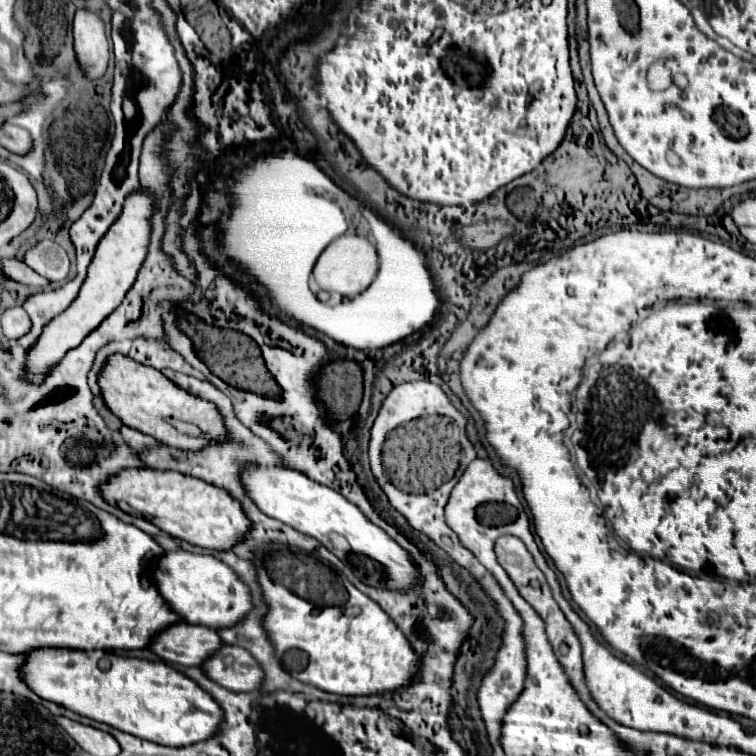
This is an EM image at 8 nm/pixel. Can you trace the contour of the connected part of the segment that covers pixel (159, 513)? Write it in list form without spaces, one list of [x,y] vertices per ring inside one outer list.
[[[129,468],[119,472],[119,476],[111,476],[111,480],[103,484],[103,500],[117,508],[123,506],[125,512],[145,518],[173,538],[207,550],[229,550],[243,540],[251,524],[241,504],[223,488],[215,488],[193,476],[155,468]]]

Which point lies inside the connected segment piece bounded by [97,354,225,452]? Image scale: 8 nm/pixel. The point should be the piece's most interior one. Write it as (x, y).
(139, 396)

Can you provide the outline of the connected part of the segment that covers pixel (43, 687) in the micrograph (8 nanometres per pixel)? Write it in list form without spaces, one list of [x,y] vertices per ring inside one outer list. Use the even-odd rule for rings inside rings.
[[[41,648],[39,652],[27,652],[19,672],[39,698],[163,746],[179,748],[207,740],[223,720],[219,704],[191,678],[165,662],[127,658],[113,652]]]

